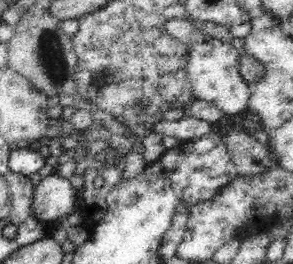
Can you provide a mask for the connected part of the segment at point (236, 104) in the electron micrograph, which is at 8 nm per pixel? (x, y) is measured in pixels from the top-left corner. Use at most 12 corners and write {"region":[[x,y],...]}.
{"region":[[218,37],[190,45],[192,99],[242,112],[252,86],[241,49]]}

